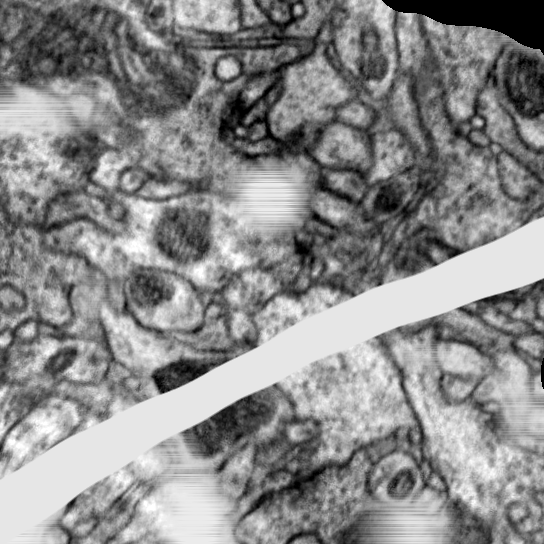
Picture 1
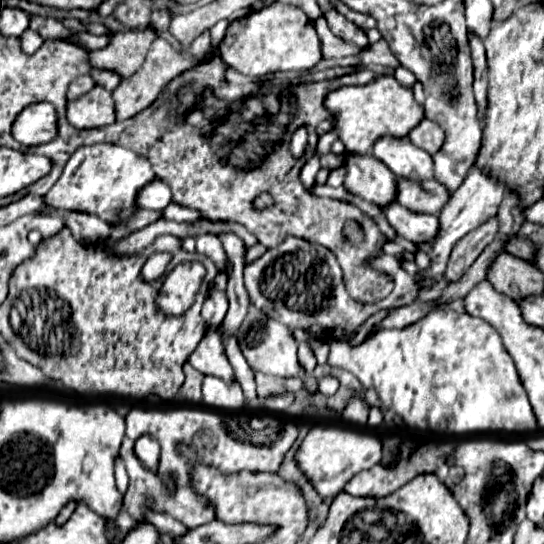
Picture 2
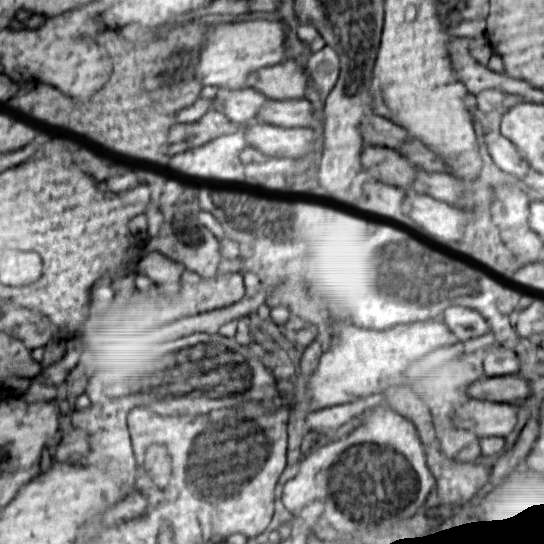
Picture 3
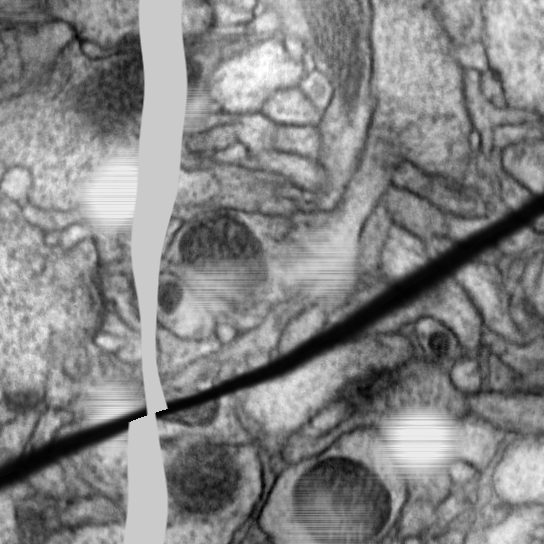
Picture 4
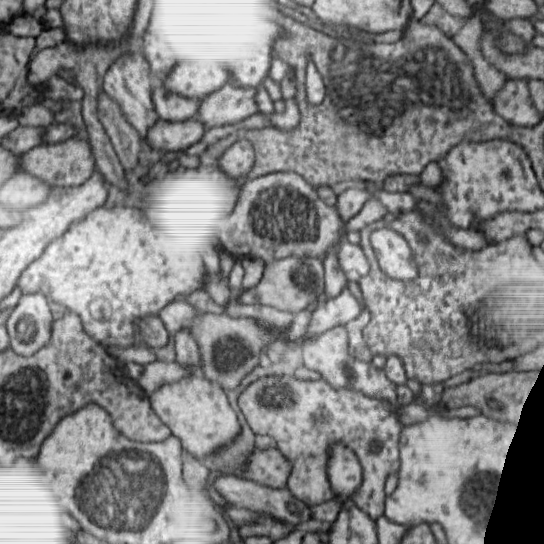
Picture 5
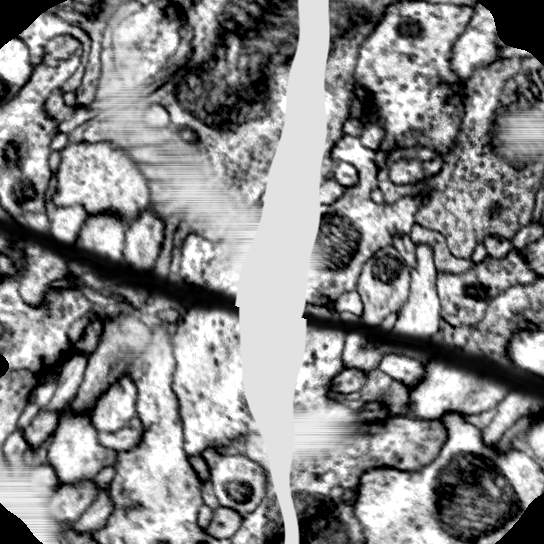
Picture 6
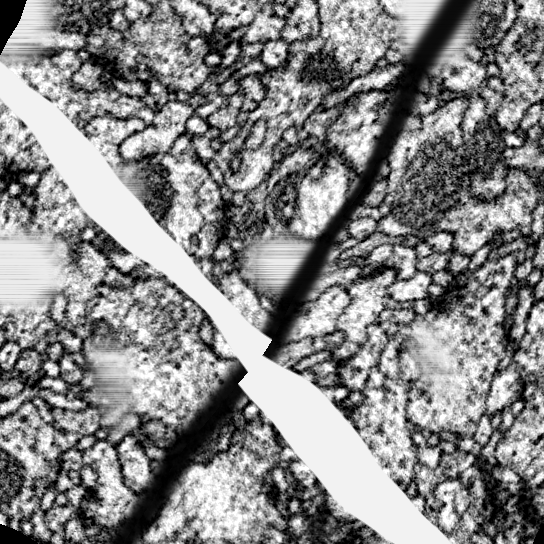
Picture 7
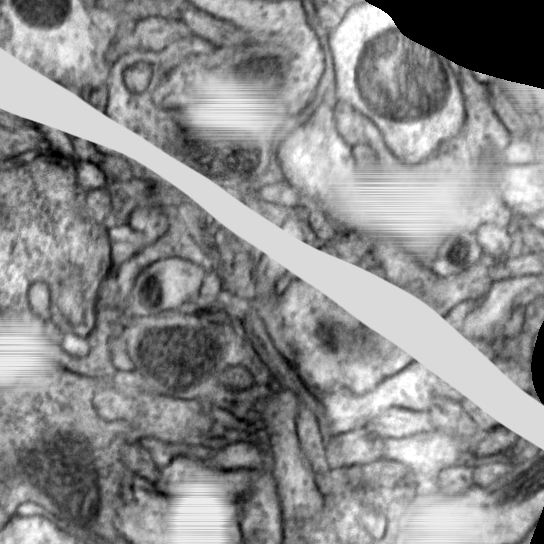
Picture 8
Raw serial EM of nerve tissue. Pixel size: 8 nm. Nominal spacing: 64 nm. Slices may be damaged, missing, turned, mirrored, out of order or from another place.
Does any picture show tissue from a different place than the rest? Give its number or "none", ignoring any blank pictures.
7

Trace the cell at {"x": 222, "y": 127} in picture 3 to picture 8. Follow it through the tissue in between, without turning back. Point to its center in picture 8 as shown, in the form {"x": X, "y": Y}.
{"x": 149, "y": 471}

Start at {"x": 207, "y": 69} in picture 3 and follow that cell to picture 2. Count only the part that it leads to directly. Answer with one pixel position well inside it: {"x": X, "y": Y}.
{"x": 363, "y": 114}

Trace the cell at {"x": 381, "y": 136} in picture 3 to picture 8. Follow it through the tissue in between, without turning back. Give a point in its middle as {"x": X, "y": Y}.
{"x": 345, "y": 479}

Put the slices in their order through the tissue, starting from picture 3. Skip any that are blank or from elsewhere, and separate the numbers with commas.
3, 4, 8, 2, 5, 6, 1

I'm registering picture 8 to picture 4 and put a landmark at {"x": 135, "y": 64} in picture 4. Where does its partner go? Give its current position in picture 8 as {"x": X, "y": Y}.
{"x": 75, "y": 513}

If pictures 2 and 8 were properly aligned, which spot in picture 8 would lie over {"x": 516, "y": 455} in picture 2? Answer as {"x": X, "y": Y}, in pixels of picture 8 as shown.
{"x": 479, "y": 217}

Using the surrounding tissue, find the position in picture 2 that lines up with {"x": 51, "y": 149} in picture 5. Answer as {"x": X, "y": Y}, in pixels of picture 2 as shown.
{"x": 537, "y": 271}

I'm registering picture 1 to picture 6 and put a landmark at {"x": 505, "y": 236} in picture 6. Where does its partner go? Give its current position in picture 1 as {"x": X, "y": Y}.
{"x": 13, "y": 331}

